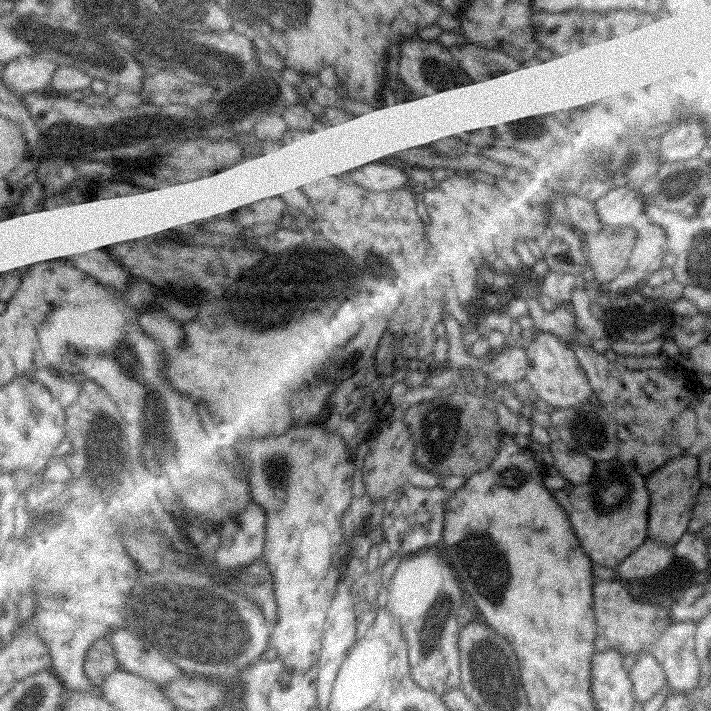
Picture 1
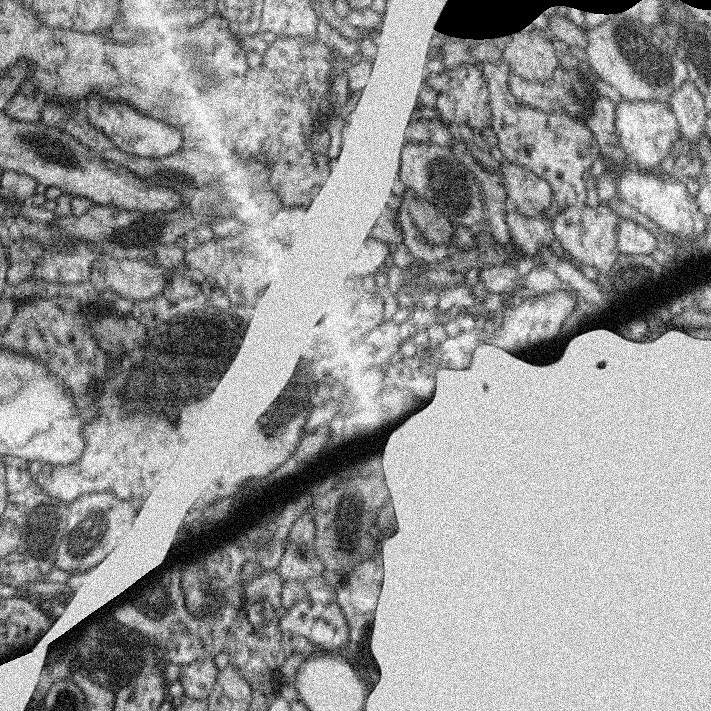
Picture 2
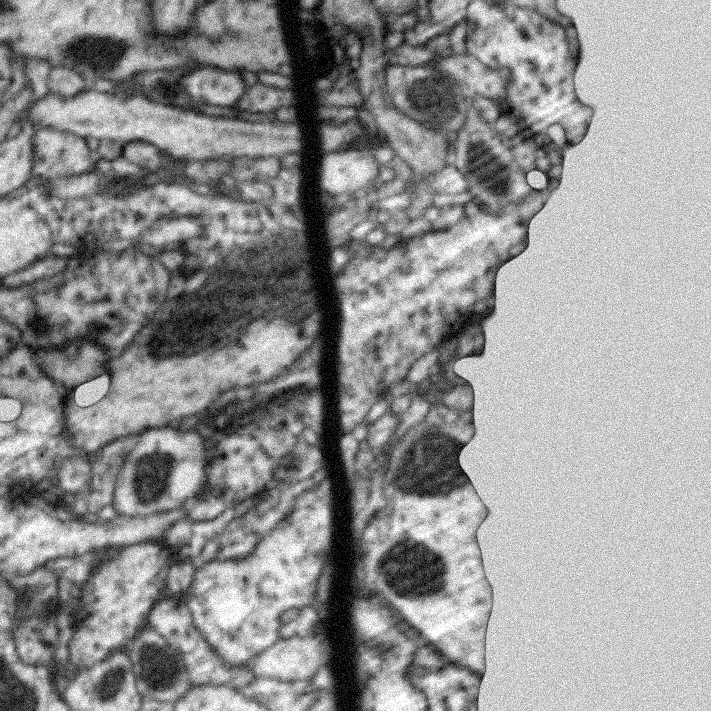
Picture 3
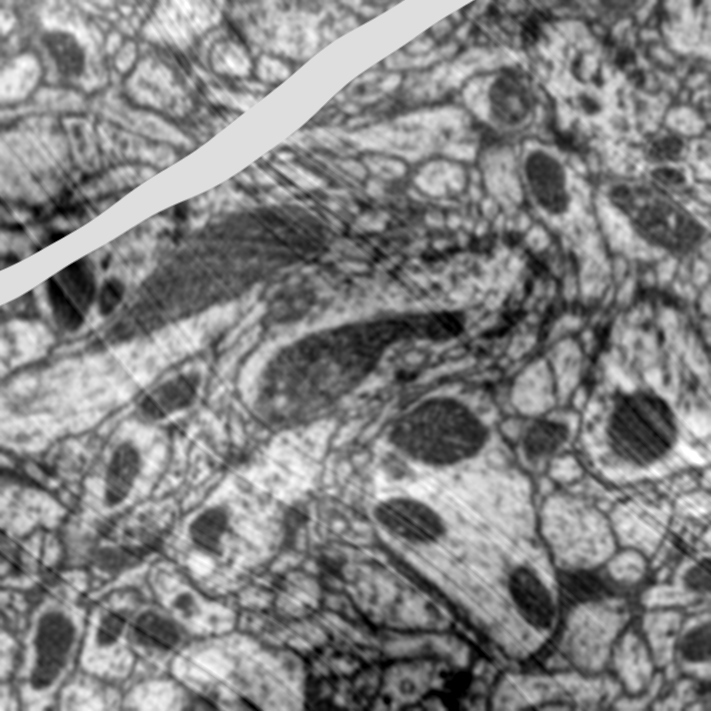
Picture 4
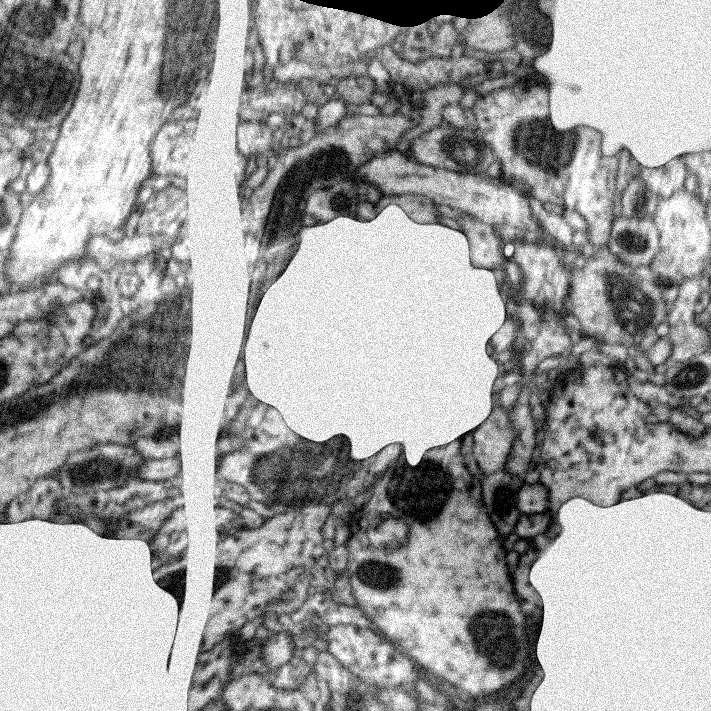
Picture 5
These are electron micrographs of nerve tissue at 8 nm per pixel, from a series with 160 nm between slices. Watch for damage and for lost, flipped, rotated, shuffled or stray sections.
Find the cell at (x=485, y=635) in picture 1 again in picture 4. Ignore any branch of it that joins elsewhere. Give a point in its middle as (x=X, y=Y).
(x=332, y=628)

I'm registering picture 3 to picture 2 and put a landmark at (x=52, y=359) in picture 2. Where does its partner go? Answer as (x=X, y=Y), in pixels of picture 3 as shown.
(x=116, y=301)

